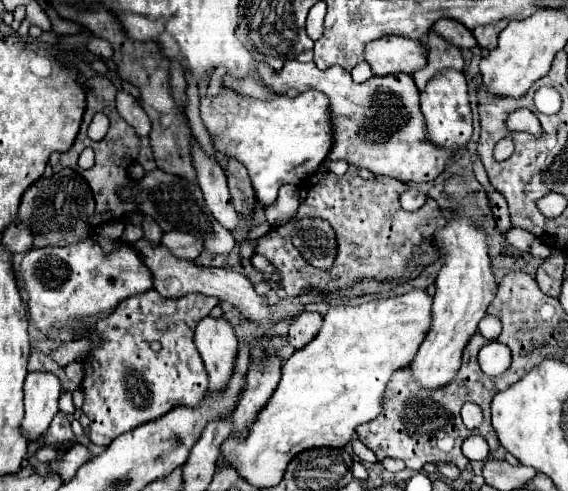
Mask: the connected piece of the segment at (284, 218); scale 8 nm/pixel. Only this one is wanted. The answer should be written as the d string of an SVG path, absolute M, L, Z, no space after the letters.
M292 184L282 186L280 192L278 192L276 202L264 208L266 220L270 222L270 226L280 226L280 224L288 222L296 214L298 204L300 204L298 202L298 188L292 186Z

